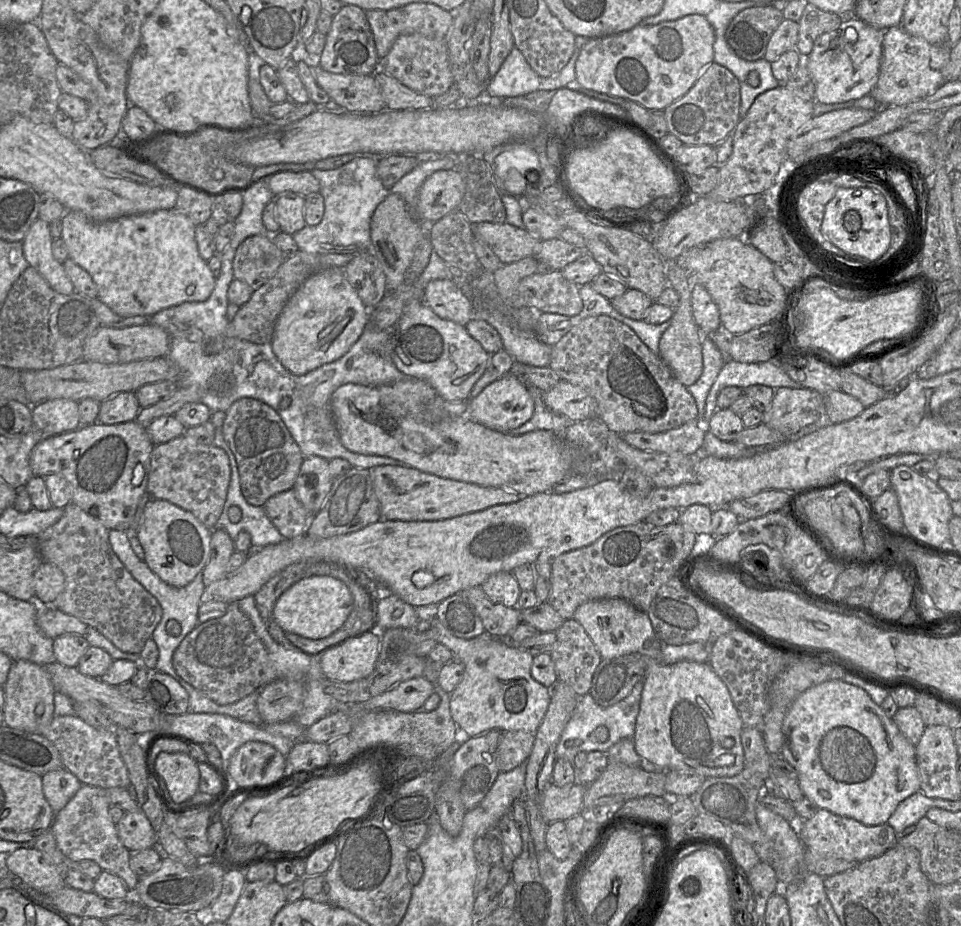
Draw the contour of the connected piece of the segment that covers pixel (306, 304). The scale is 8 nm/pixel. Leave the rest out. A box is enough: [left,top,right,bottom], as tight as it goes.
[272,267,369,375]

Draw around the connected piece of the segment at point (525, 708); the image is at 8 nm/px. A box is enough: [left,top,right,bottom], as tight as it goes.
[425,609,550,737]

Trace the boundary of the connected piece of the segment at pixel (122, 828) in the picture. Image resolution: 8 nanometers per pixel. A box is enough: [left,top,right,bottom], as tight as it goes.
[116,810,157,853]

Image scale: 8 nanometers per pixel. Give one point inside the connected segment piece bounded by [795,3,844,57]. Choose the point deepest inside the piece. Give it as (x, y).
(814, 22)

